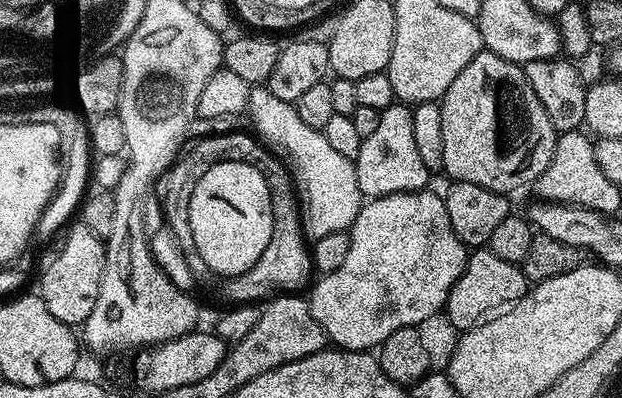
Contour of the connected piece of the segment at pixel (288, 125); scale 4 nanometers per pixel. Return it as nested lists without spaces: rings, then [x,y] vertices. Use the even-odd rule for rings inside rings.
[[[255,85],[250,91],[249,118],[259,142],[281,159],[289,170],[301,210],[305,237],[313,240],[320,236],[332,236],[332,232],[349,231],[364,205],[354,162],[340,156],[340,152],[328,144],[323,131],[308,128],[308,124],[300,120],[295,103],[272,96],[265,85]]]

